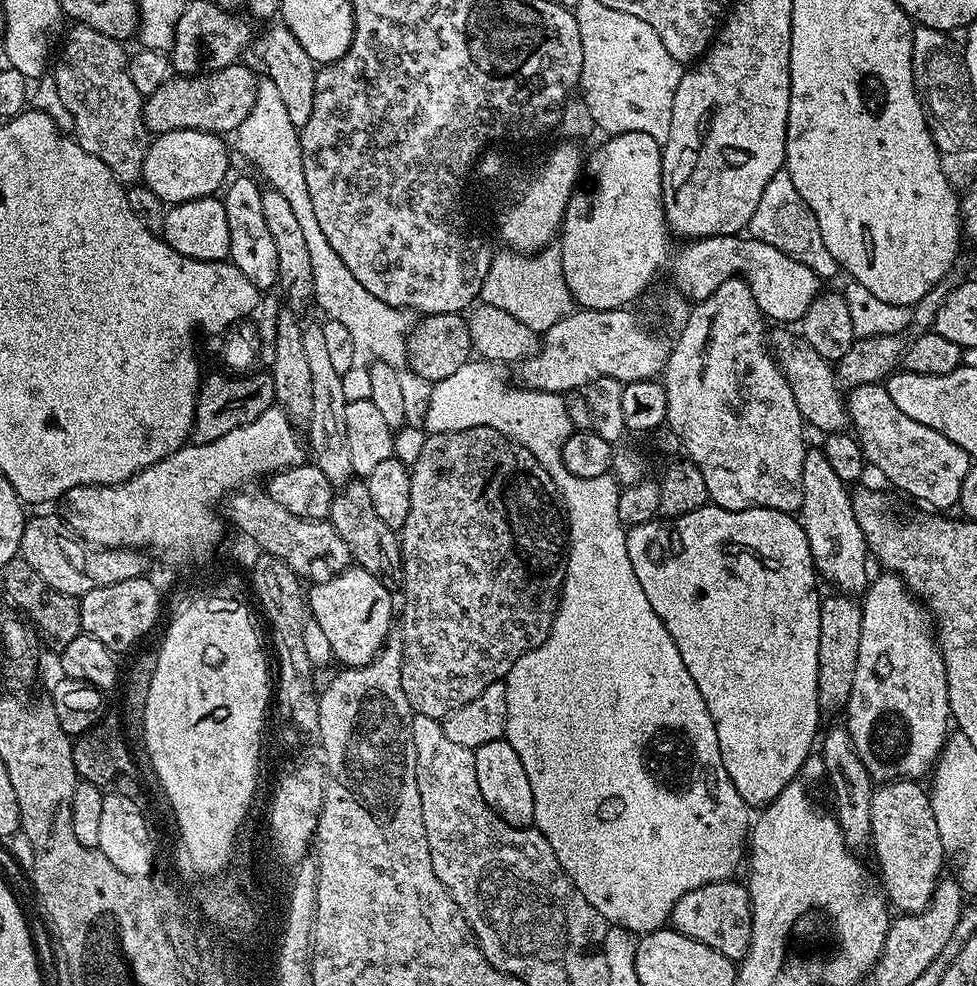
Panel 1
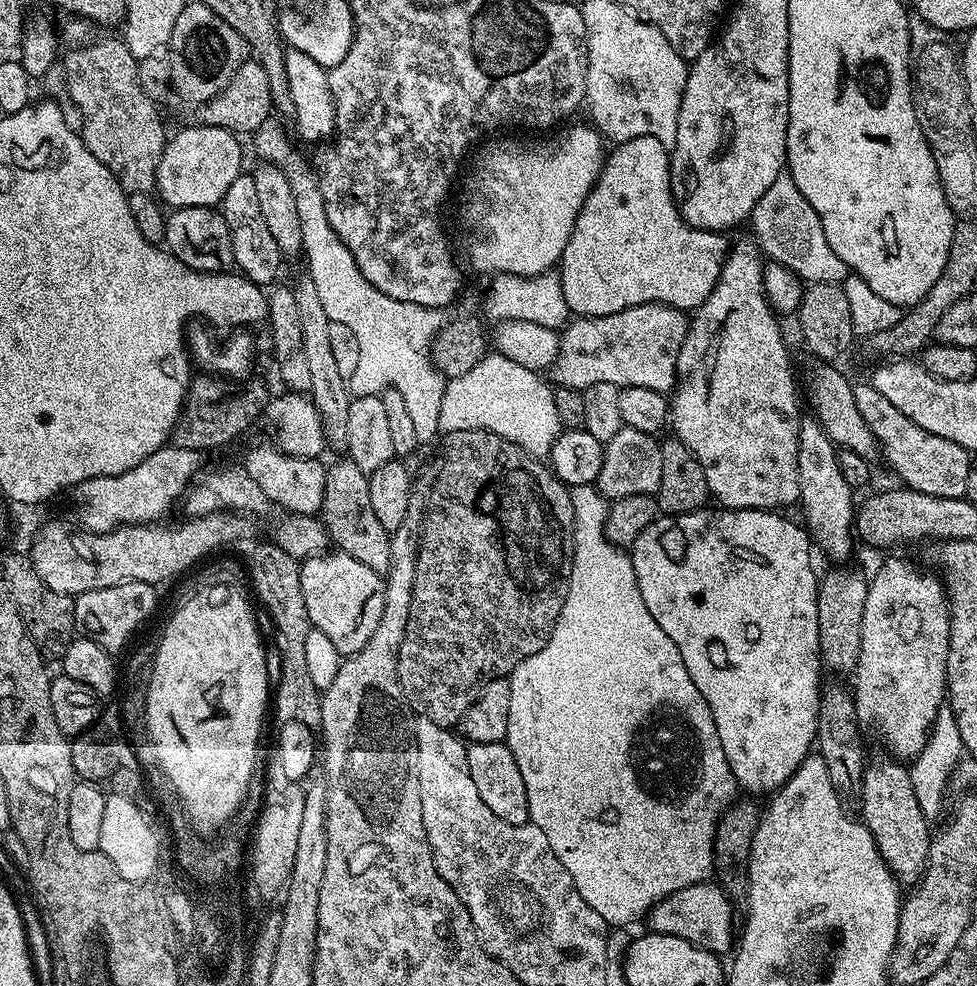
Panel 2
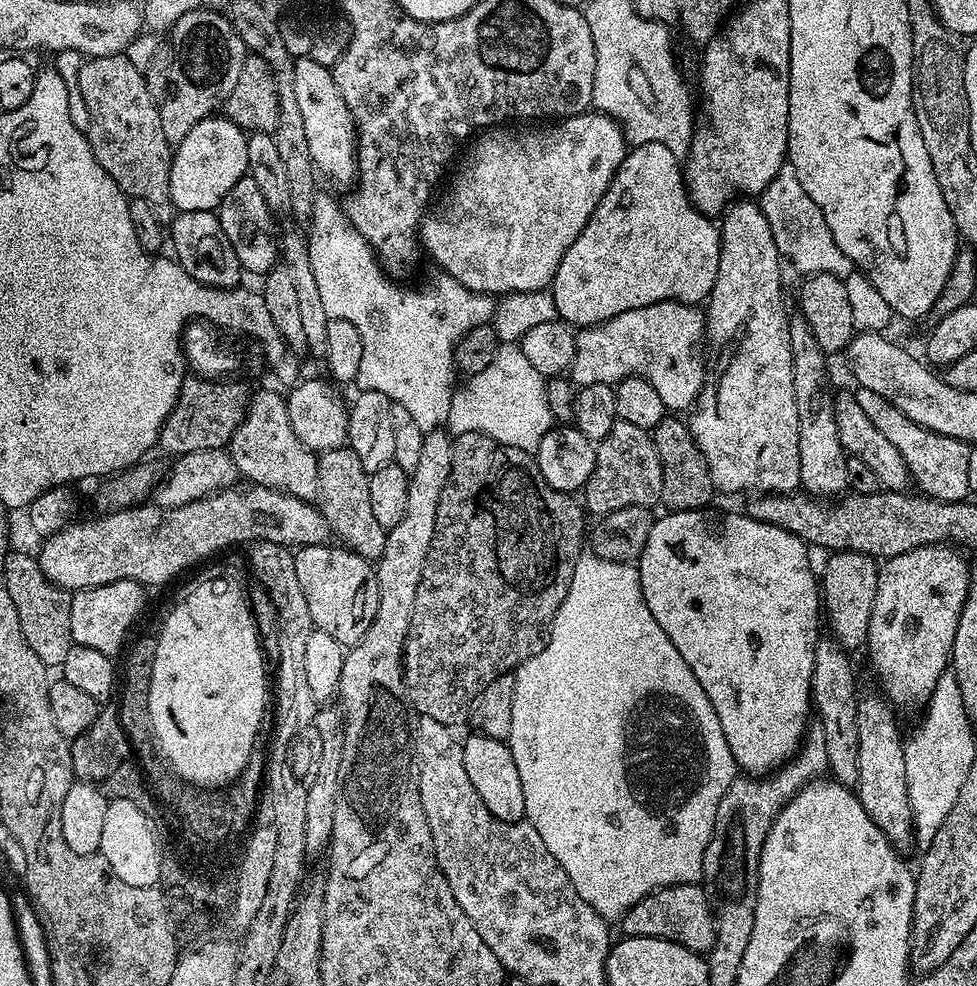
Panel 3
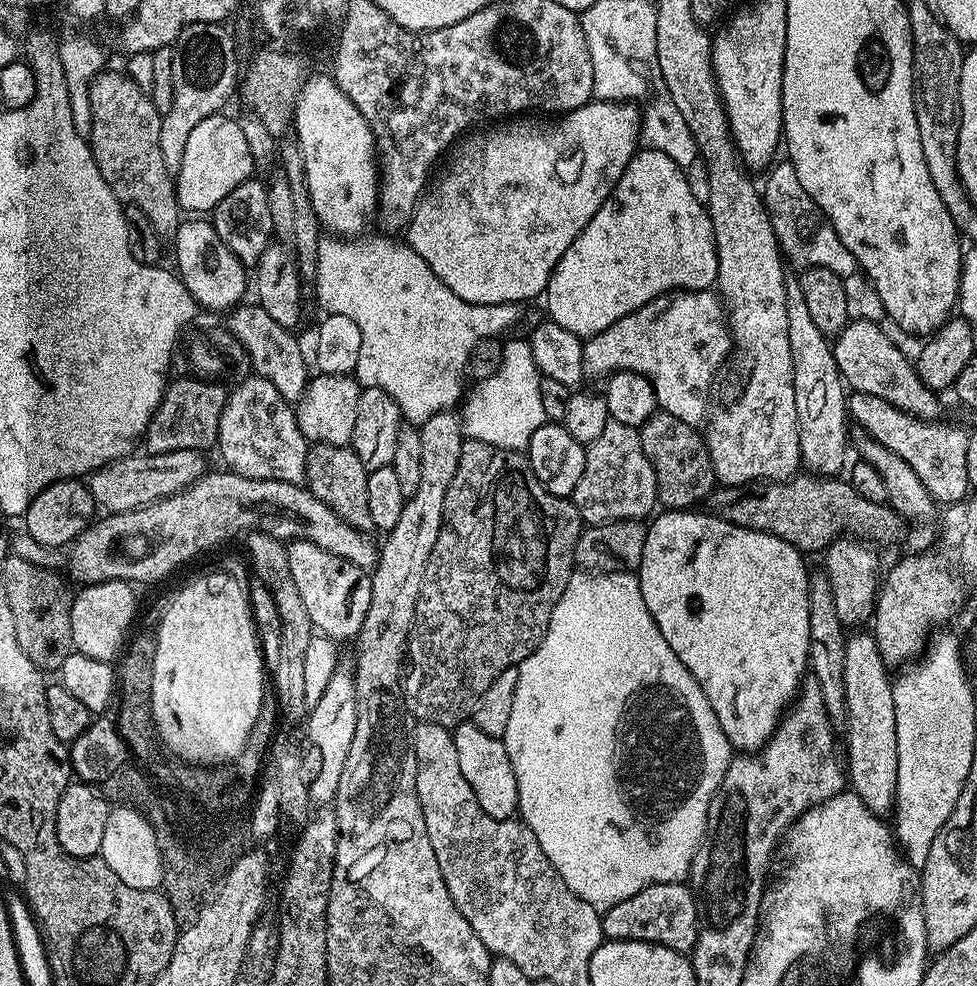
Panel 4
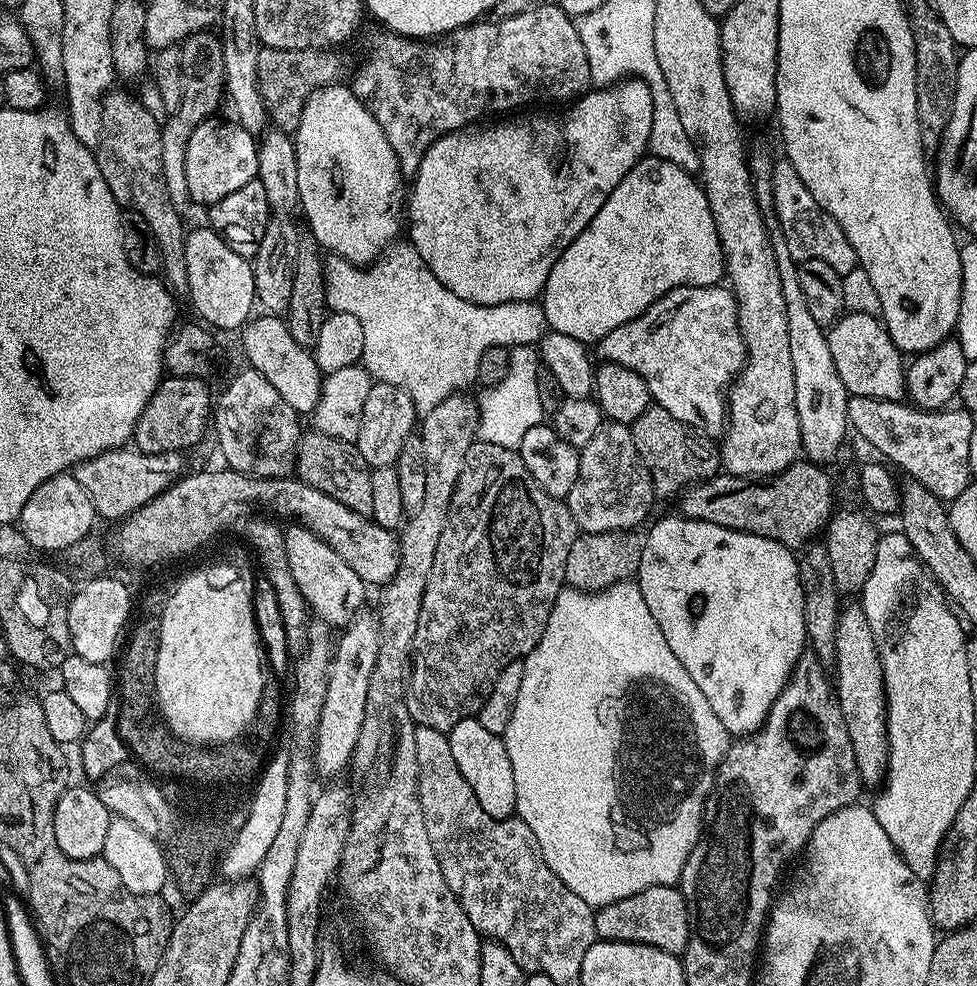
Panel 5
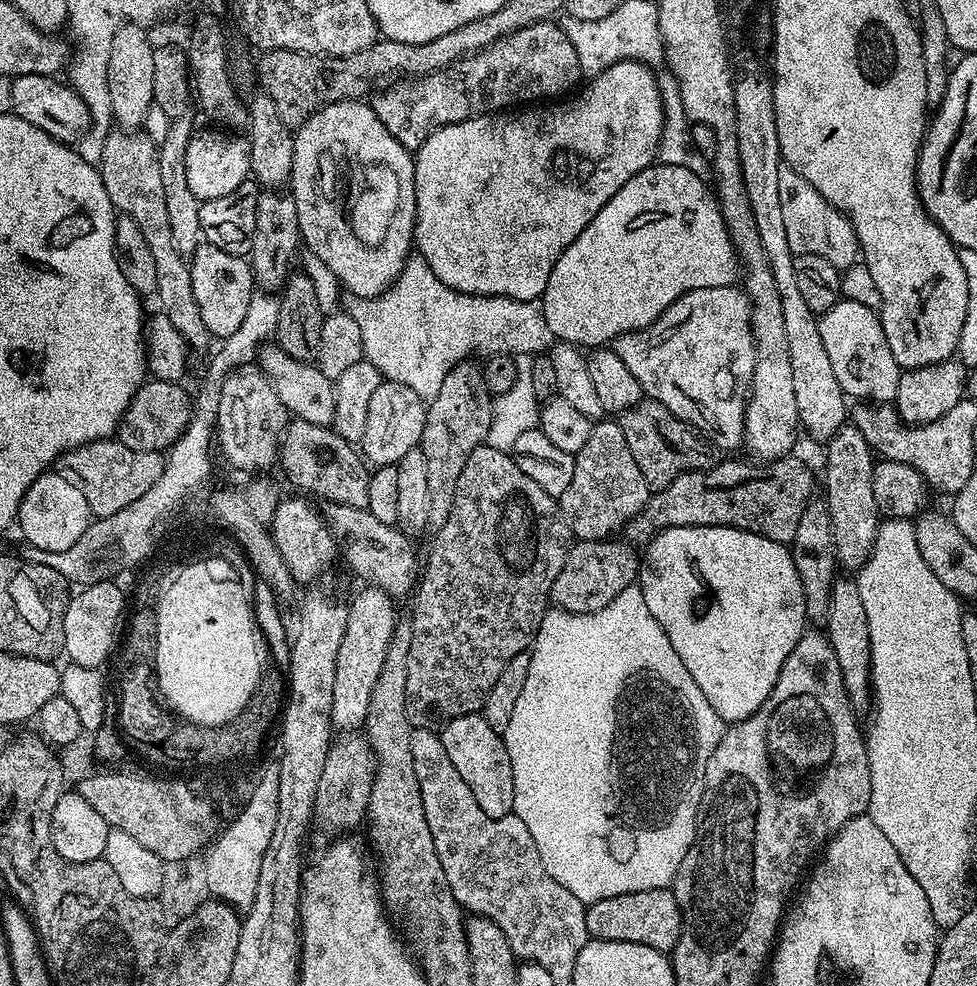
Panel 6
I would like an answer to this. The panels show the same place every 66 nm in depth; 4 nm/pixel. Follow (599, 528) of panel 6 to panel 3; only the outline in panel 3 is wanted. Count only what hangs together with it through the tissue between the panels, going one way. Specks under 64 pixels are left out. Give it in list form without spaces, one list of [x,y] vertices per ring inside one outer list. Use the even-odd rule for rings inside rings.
[[[616,420],[610,434],[596,444],[594,474],[582,489],[582,504],[593,517],[599,518],[625,506],[655,505],[662,494],[662,462],[652,441],[651,432],[634,426],[631,422]]]

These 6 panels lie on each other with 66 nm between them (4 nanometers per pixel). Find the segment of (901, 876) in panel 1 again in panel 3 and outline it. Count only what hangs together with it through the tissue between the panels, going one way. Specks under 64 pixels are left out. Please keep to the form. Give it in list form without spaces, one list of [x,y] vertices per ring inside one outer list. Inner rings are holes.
[[[883,695],[860,696],[858,702],[858,778],[854,791],[860,797],[862,810],[870,814],[874,826],[886,834],[886,838],[898,850],[913,847],[912,811],[910,798],[906,794],[906,758],[904,757],[904,740],[900,736],[900,728],[896,725],[897,709]]]

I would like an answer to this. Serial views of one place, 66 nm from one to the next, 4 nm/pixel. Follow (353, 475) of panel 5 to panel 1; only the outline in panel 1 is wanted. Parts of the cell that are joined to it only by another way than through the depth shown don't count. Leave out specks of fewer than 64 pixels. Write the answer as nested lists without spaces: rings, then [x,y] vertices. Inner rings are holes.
[[[353,479],[333,495],[328,520],[346,542],[353,561],[359,567],[374,574],[374,578],[381,580],[390,590],[401,587],[404,578],[404,563],[400,557],[400,538],[397,529],[386,526],[386,522],[378,518],[370,498],[370,490],[363,479]]]

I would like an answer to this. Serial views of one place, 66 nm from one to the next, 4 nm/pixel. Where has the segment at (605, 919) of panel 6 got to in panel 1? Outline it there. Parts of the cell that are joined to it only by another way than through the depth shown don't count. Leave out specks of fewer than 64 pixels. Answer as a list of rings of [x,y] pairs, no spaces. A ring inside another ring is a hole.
[[[732,878],[719,880],[682,894],[672,911],[670,926],[678,934],[694,938],[694,942],[702,942],[702,946],[710,946],[710,950],[718,950],[718,954],[726,954],[726,958],[739,962],[748,955],[748,939],[752,936],[752,903],[747,887],[734,881]]]

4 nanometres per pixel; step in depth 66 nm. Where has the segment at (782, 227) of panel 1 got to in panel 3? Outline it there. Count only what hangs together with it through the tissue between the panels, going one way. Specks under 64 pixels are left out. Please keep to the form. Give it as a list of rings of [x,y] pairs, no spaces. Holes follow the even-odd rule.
[[[785,163],[780,169],[778,177],[779,187],[784,187],[784,236],[782,232],[782,252],[788,260],[808,276],[817,276],[818,274],[834,274],[838,279],[844,281],[851,276],[854,271],[852,259],[848,253],[838,250],[838,242],[834,242],[834,234],[830,234],[830,226],[826,226],[826,218],[822,210],[802,190],[802,182],[798,182],[798,172],[794,166]]]

